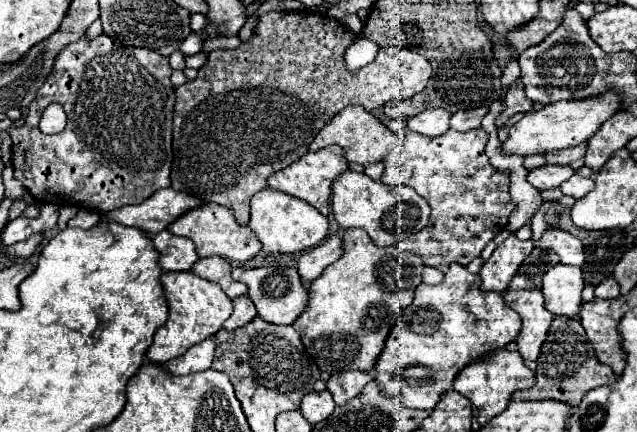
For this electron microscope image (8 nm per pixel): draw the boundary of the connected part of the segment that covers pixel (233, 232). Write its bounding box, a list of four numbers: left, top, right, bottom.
[168,204,262,264]

